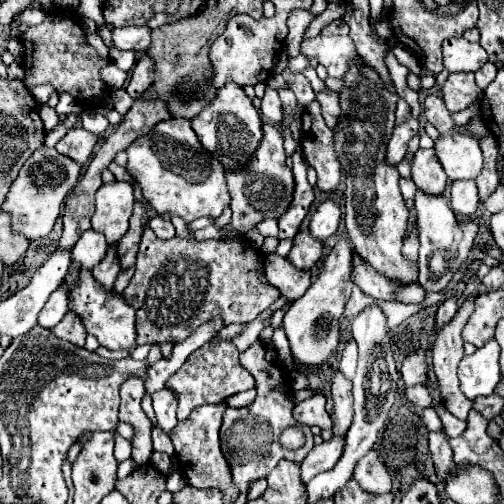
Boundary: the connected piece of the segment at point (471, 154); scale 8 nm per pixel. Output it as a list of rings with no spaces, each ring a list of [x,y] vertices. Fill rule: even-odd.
[[[440,136],[434,142],[434,150],[450,180],[476,180],[484,168],[484,154],[474,136]]]

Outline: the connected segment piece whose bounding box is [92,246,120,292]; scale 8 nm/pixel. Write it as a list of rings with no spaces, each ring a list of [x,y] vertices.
[[[110,246],[104,260],[92,268],[92,276],[94,276],[94,280],[98,280],[104,286],[104,290],[110,292],[114,288],[118,272],[120,272],[120,264],[118,264],[118,256],[116,256],[116,246]]]

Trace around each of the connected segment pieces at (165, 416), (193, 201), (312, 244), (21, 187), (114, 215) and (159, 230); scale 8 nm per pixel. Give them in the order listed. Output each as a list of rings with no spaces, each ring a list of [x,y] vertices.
[[[160,390],[152,394],[154,412],[156,412],[156,426],[160,426],[166,434],[172,434],[172,428],[176,428],[176,396],[170,390]]]
[[[162,120],[148,134],[128,146],[126,170],[138,180],[144,198],[158,212],[172,212],[184,222],[208,216],[218,218],[228,206],[230,196],[220,162],[200,146],[188,120]]]
[[[300,232],[294,238],[294,246],[288,254],[288,260],[300,270],[312,270],[320,260],[320,256],[322,256],[322,242],[312,238],[308,232]]]
[[[42,146],[38,148],[18,172],[18,178],[12,182],[10,192],[2,204],[2,212],[8,212],[12,220],[12,232],[22,234],[28,240],[40,240],[50,234],[54,222],[60,214],[60,206],[70,190],[76,186],[82,166],[56,152],[56,148]]]
[[[128,182],[104,184],[96,192],[96,212],[92,228],[106,236],[108,244],[116,244],[128,230],[128,220],[134,210],[134,194]]]
[[[154,216],[154,218],[150,220],[150,228],[152,228],[152,230],[154,230],[154,234],[156,234],[158,238],[162,238],[162,240],[170,240],[172,236],[176,236],[172,222],[162,220],[160,216]]]

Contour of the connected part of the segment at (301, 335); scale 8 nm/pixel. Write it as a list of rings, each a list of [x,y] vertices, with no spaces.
[[[348,238],[340,240],[326,256],[324,268],[318,274],[316,282],[310,284],[306,294],[294,300],[290,310],[284,314],[284,330],[290,340],[292,358],[304,368],[320,368],[324,362],[328,362],[334,356],[340,344],[340,318],[352,288],[352,282],[350,282],[352,252],[354,248],[350,246],[350,240]]]

